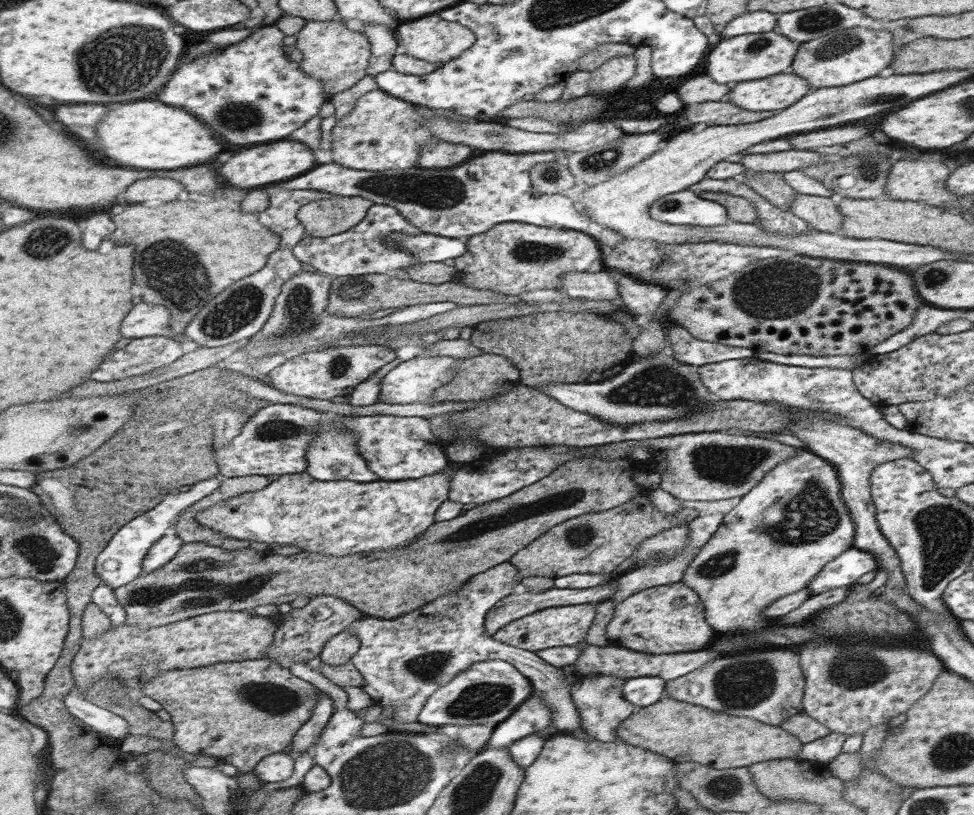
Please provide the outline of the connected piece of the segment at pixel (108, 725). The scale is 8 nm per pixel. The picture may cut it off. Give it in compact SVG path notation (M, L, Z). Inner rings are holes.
M74 686L64 702L74 710L75 717L103 736L125 739L132 734L132 724L128 720L87 700L86 695L80 692L80 686Z

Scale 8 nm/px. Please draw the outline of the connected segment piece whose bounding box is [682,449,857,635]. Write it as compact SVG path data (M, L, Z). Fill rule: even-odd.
M801 449L794 458L788 458L769 470L764 480L741 497L739 504L724 515L720 526L688 564L682 578L700 597L707 624L717 635L765 630L768 624L764 613L774 601L806 588L826 564L852 548L857 526L852 524L849 508L844 506L840 498L843 488L840 488L838 473L831 462L810 450Z

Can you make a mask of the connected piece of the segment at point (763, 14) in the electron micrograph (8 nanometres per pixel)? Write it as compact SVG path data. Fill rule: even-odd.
M749 10L736 17L724 30L722 30L721 38L732 38L743 34L760 34L770 32L776 27L776 15L766 11Z

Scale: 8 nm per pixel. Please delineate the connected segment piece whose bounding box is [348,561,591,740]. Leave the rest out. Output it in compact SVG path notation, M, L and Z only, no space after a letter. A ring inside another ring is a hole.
M506 561L470 577L460 589L455 589L450 594L422 606L422 609L418 610L417 613L409 613L390 621L366 615L358 618L358 621L354 622L354 625L350 626L348 630L360 640L360 650L358 650L355 659L358 670L365 681L365 686L362 689L370 695L372 700L378 702L382 709L386 705L392 705L390 718L393 720L402 723L416 722L420 721L421 713L429 702L430 696L433 696L434 692L437 692L448 682L453 681L458 674L464 673L466 669L480 661L506 661L529 680L533 687L532 695L540 696L548 704L548 708L552 710L552 719L550 719L552 726L555 726L562 735L584 738L585 740L591 738L581 727L580 711L572 699L572 694L570 694L571 684L567 682L564 670L552 666L533 651L518 649L485 634L483 625L486 615L499 600L515 592L515 588L521 584L521 578L517 567Z

